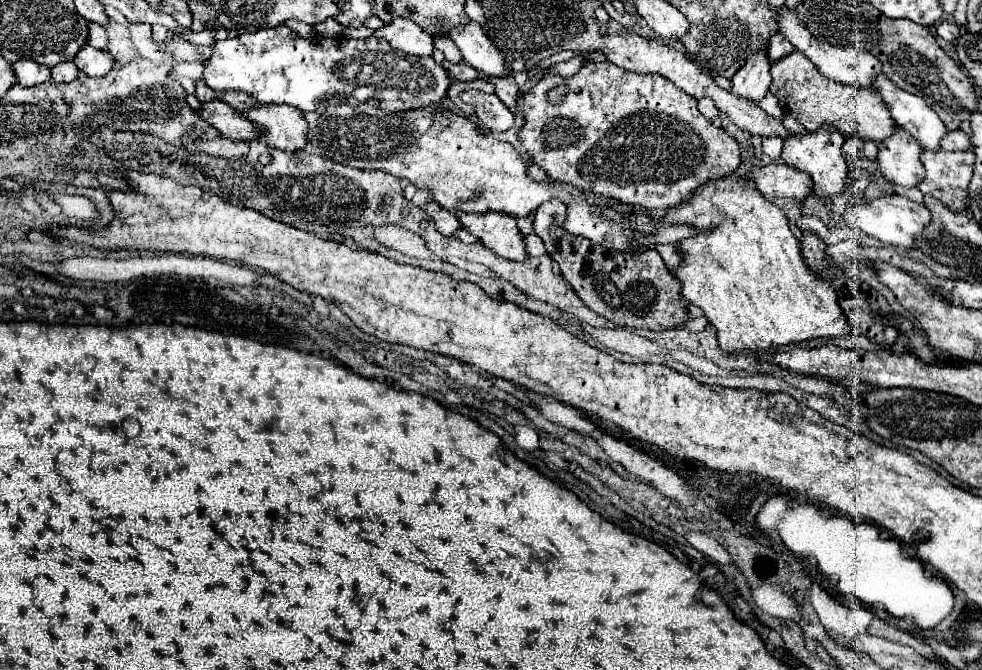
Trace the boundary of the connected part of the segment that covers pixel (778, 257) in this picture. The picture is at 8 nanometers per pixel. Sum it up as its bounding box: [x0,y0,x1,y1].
[665,176,851,352]

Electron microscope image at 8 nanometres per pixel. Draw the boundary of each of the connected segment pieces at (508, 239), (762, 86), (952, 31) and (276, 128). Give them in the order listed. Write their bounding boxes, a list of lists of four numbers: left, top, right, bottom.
[[457,212,527,262],[731,50,771,102],[937,22,959,42],[243,104,309,150]]

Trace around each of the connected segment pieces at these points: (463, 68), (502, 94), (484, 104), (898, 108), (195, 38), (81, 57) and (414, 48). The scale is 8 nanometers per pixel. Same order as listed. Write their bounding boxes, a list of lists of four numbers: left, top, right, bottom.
[[443,62,479,82],[489,76,519,104],[460,90,515,132],[875,74,947,150],[185,30,217,46],[73,46,115,76],[375,18,433,56]]

